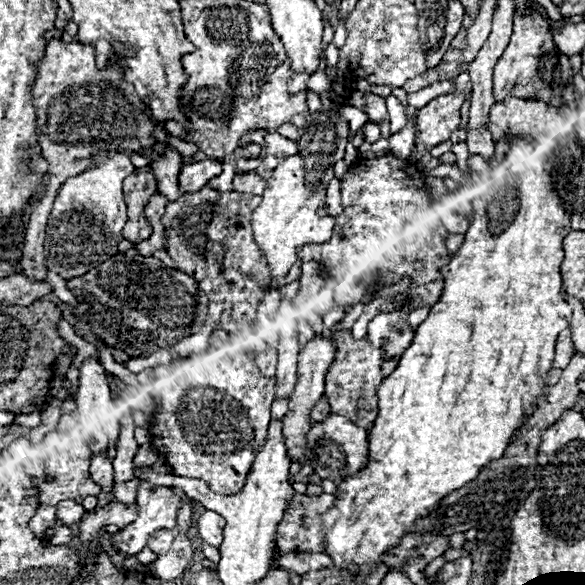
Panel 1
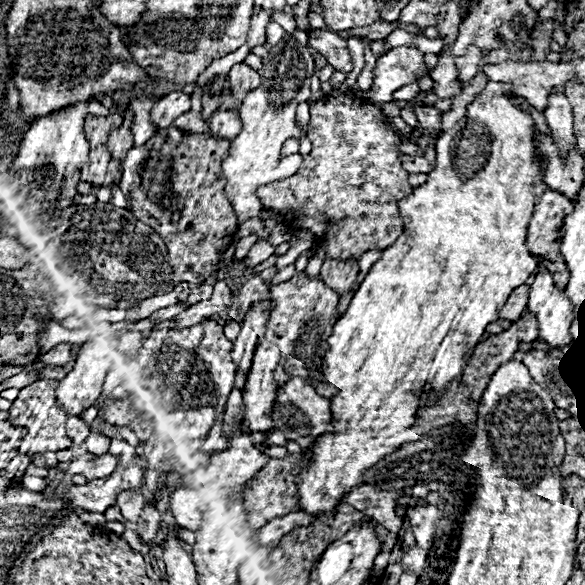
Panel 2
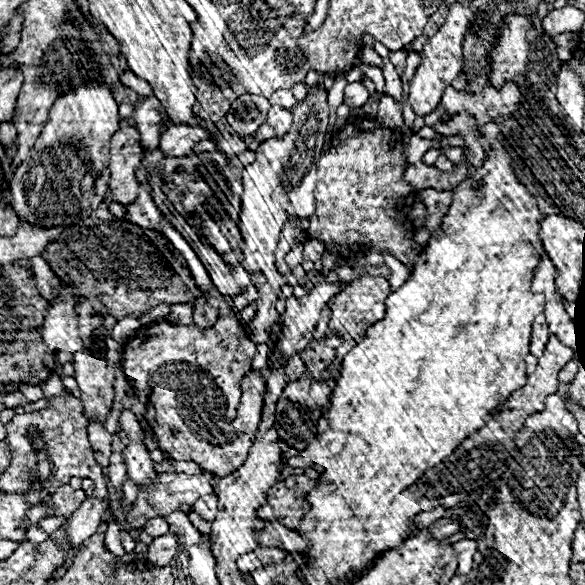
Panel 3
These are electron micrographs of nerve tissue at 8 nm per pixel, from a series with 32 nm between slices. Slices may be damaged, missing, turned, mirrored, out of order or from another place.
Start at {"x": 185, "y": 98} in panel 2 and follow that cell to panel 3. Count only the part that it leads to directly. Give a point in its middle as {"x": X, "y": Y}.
{"x": 178, "y": 141}

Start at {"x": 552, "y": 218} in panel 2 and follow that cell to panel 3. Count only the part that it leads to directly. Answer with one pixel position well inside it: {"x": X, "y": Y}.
{"x": 569, "y": 245}

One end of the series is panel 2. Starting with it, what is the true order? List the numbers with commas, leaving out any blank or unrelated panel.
2, 1, 3

